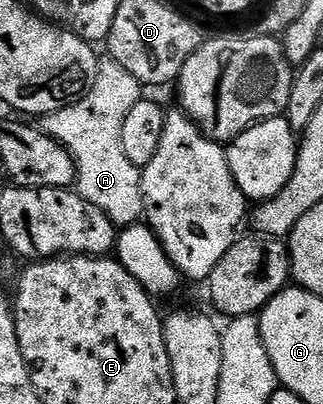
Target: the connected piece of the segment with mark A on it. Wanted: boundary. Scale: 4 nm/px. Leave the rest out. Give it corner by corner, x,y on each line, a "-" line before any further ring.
110,57
100,59
95,83
83,98
66,109
43,116
38,126
70,152
76,162
75,190
90,205
98,205
106,217
123,229
144,219
144,194
140,191
141,168
128,156
122,137
126,114
143,98
143,86

